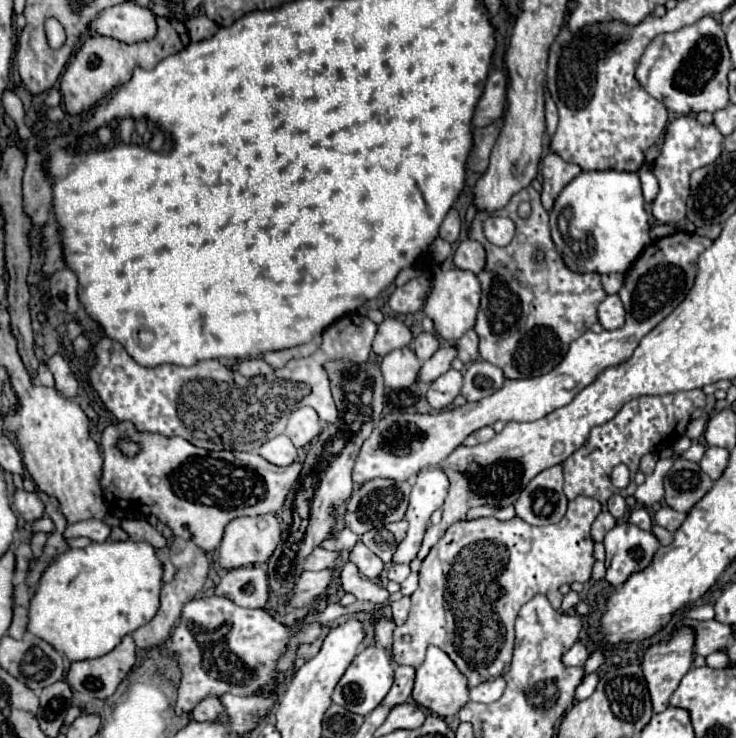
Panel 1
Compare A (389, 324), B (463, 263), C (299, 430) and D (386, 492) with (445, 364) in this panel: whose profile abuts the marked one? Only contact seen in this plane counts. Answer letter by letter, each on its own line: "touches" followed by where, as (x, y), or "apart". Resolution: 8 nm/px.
A: apart
B: apart
C: apart
D: apart

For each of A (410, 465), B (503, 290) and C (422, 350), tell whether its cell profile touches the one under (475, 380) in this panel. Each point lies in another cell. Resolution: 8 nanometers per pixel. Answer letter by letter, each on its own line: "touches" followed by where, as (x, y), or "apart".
A: touches (488, 395)
B: touches (495, 365)
C: apart

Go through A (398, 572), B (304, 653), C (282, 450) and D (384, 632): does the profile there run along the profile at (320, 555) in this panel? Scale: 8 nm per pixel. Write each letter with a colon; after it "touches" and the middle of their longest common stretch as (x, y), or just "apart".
A: apart
B: apart
C: apart
D: apart

